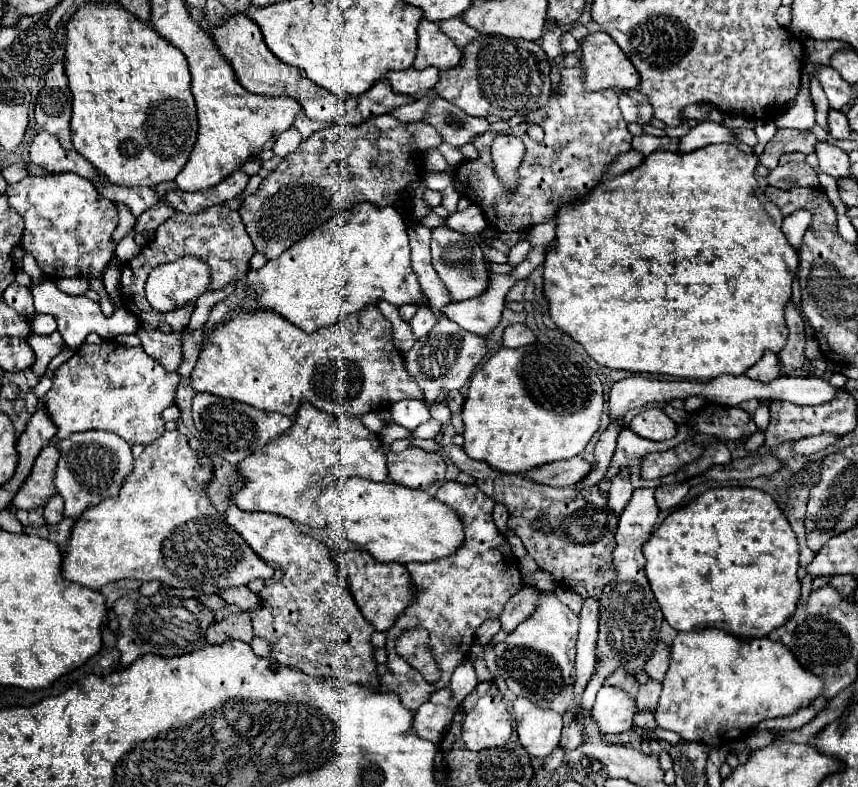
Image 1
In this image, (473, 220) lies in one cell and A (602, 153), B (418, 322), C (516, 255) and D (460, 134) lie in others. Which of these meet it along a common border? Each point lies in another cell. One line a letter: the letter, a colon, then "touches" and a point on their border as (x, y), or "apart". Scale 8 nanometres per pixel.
A: touches (483, 212)
B: apart
C: apart
D: apart

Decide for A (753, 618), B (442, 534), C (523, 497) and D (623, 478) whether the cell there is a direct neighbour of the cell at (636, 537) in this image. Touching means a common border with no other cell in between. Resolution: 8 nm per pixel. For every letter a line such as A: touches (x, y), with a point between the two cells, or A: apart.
A: touches (647, 577)
B: apart
C: touches (612, 559)
D: touches (627, 501)

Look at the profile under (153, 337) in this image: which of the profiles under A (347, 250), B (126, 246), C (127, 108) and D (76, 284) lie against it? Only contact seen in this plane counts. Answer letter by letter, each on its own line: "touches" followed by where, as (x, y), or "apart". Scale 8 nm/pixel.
A: touches (180, 350)
B: apart
C: apart
D: apart

